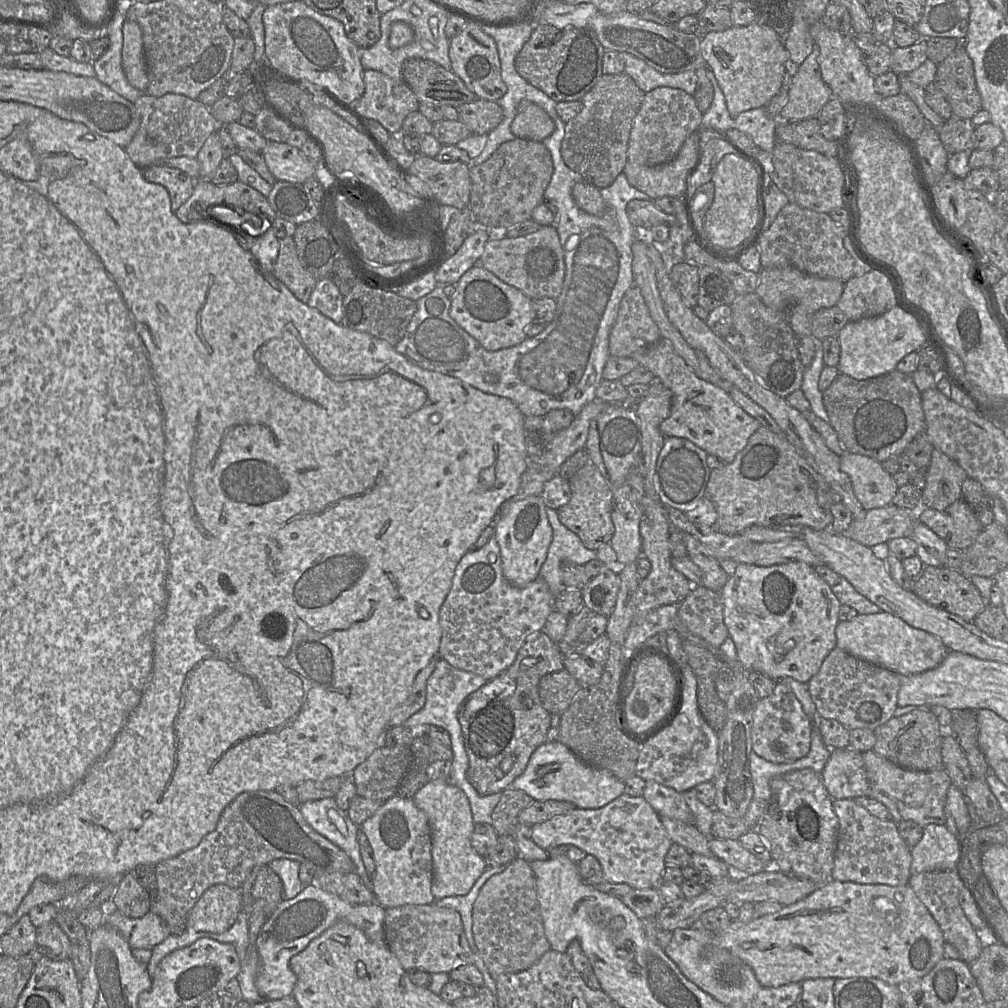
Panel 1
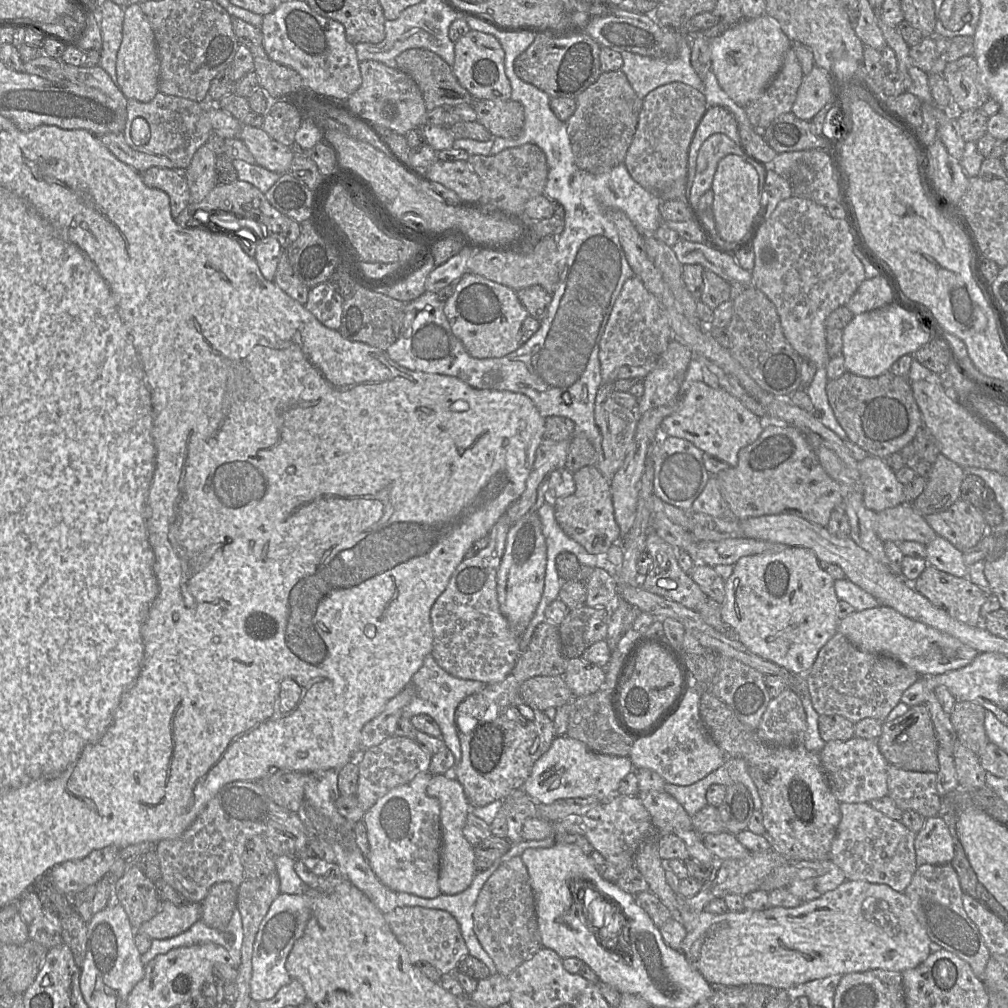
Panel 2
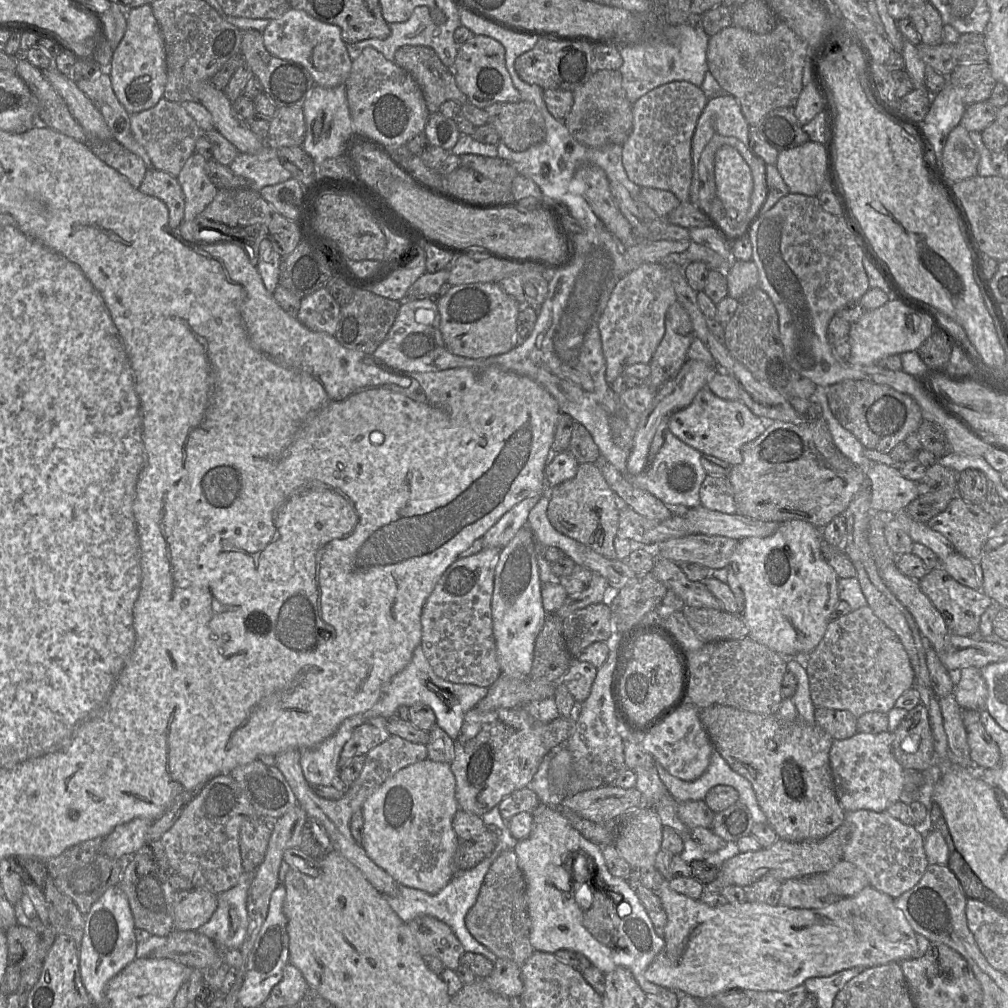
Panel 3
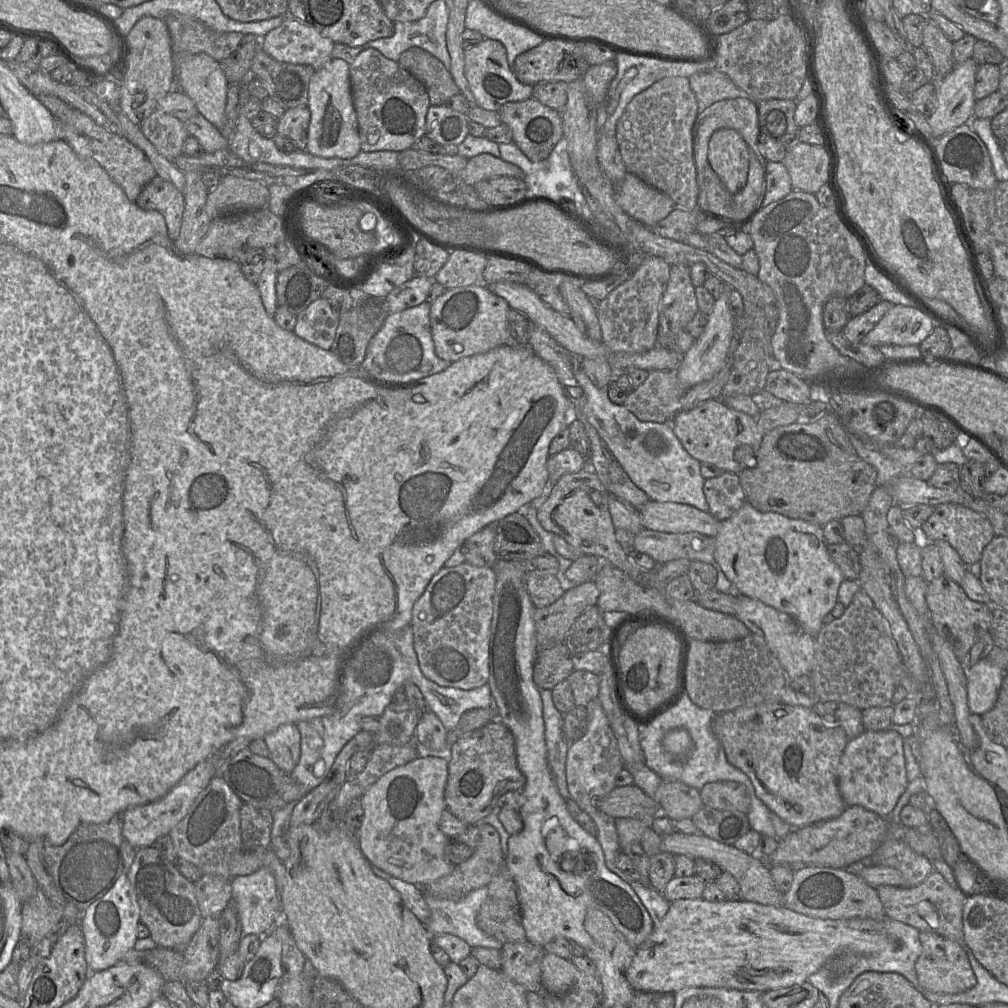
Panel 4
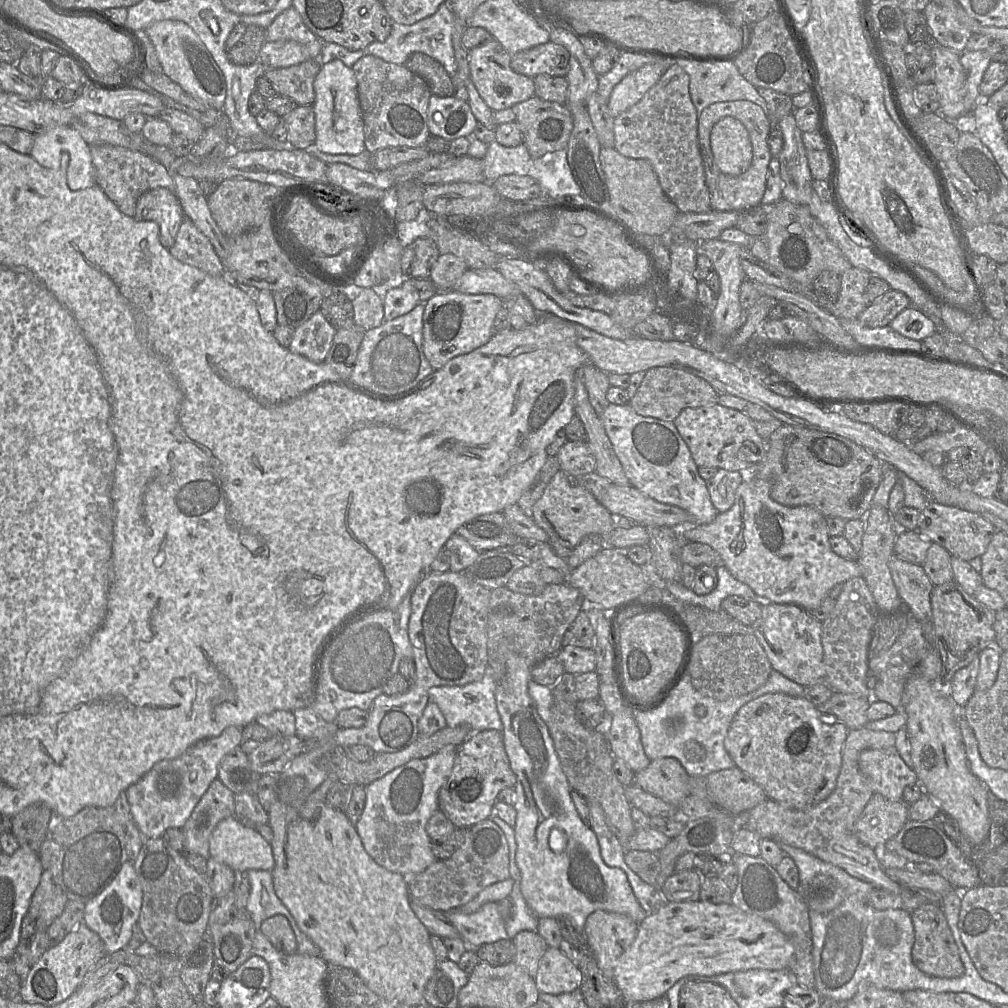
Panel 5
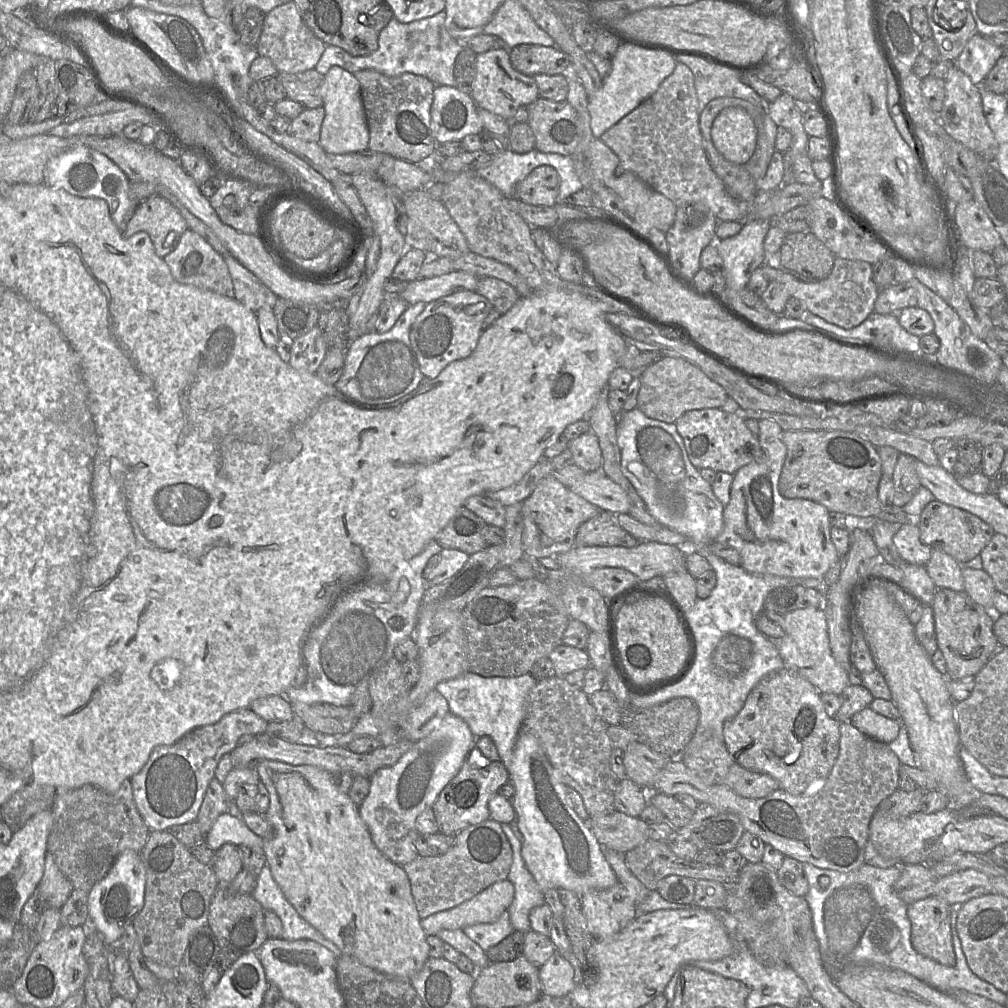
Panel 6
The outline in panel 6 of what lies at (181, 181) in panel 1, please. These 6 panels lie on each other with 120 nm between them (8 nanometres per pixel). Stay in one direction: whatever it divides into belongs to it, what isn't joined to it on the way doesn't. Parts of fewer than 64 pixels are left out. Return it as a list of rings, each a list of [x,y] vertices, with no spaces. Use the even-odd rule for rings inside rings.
[[[152,195],[142,201],[122,232],[125,238],[144,231],[149,234],[156,254],[164,258],[178,245],[188,229],[182,214],[161,195]]]

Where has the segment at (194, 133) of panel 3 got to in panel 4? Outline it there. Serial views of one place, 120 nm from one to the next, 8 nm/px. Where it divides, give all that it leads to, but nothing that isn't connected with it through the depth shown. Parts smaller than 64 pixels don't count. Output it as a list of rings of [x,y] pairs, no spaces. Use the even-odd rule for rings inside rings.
[[[155,110],[140,125],[146,138],[168,160],[182,155],[182,147],[189,136],[183,121]]]

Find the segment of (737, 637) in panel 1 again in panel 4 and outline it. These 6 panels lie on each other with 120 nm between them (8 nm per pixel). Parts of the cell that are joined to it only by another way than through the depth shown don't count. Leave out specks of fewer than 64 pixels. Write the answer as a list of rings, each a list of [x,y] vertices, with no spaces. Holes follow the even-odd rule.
[[[746,501],[732,517],[721,521],[721,529],[714,539],[715,561],[741,594],[788,614],[806,633],[817,637],[824,616],[838,602],[838,590],[844,580],[840,568],[828,554],[823,526],[776,512],[761,512]]]

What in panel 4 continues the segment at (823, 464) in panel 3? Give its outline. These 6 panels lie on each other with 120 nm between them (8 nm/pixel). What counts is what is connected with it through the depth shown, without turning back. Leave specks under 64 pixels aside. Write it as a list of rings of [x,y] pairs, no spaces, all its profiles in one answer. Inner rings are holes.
[[[825,412],[818,420],[777,427],[762,438],[757,464],[739,474],[746,501],[761,512],[776,512],[792,519],[824,526],[833,519],[861,515],[876,487],[876,469],[861,459],[850,442],[848,432],[836,415]]]

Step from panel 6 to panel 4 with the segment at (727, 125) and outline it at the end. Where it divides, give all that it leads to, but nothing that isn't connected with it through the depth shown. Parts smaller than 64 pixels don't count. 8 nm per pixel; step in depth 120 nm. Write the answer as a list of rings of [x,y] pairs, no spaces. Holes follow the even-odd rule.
[[[722,128],[713,133],[708,144],[708,163],[730,193],[739,193],[745,187],[749,153],[746,141],[736,130]]]

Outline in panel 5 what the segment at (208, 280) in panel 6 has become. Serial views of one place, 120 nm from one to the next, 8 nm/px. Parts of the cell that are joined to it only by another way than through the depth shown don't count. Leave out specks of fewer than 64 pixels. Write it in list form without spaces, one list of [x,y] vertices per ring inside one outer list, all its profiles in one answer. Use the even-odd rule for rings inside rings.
[[[184,219],[176,235],[176,241],[169,250],[181,263],[201,269],[213,276],[225,272],[221,259],[216,254],[210,240],[190,219]]]

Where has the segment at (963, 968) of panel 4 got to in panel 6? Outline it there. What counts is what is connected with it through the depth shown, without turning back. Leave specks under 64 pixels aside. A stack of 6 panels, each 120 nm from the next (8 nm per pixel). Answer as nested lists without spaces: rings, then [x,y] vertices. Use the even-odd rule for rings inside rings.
[[[935,895],[907,906],[913,948],[945,966],[954,966],[956,962],[950,928],[950,908],[948,902]]]

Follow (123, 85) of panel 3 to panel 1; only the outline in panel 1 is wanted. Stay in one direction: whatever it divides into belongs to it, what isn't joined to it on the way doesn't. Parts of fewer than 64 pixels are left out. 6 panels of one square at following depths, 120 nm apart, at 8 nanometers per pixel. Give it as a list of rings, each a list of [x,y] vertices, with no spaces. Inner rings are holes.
[[[125,19],[122,27],[122,68],[128,82],[145,93],[148,75],[143,48],[142,30],[135,21]]]

